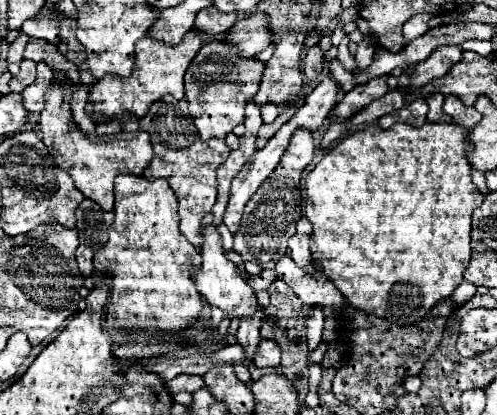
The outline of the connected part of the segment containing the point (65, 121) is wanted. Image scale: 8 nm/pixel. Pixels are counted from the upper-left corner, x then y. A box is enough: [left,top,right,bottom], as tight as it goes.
[39,71,153,211]

